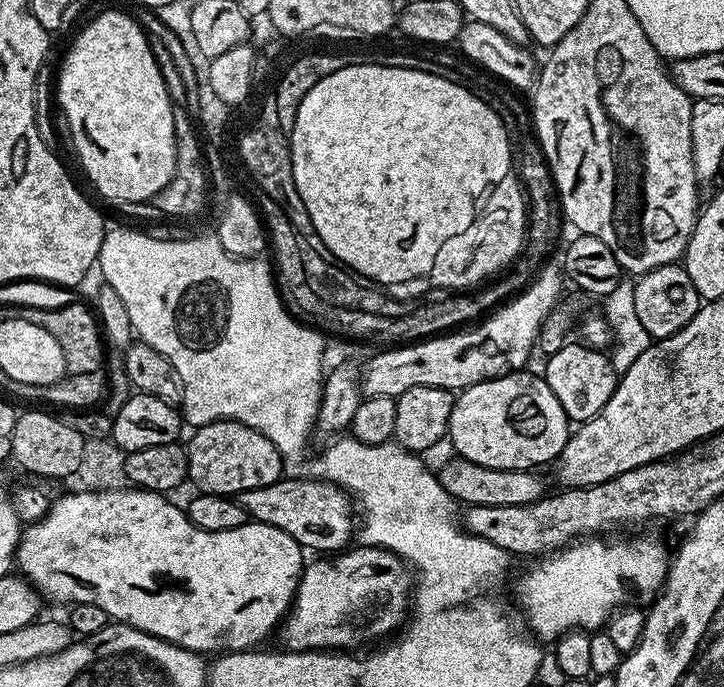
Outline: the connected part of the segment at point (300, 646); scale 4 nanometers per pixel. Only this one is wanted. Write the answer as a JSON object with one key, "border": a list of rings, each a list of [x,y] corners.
{"border":[[[352,546],[335,558],[313,560],[300,575],[296,597],[278,632],[287,651],[360,650],[371,640],[391,637],[405,623],[414,580],[409,565],[393,552]]]}

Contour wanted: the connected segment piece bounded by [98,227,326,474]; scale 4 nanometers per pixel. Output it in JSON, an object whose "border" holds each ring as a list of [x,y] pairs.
{"border":[[[109,227],[104,233],[104,241],[100,247],[98,272],[104,275],[103,283],[112,288],[114,294],[118,294],[118,298],[122,298],[122,302],[126,306],[126,314],[130,314],[133,333],[143,343],[156,350],[158,354],[164,355],[173,364],[179,377],[182,378],[184,383],[183,419],[187,423],[189,420],[193,429],[201,428],[204,424],[215,420],[236,420],[240,424],[250,426],[261,432],[266,438],[270,438],[270,442],[280,452],[280,458],[289,473],[299,473],[296,471],[304,464],[304,451],[308,448],[308,435],[311,434],[312,428],[314,432],[314,425],[320,415],[320,390],[326,375],[326,367],[324,368],[325,337],[317,329],[297,319],[286,307],[282,294],[276,289],[274,272],[269,261],[264,258],[244,260],[240,256],[231,256],[229,252],[222,250],[222,246],[212,234],[192,236],[189,240],[159,240],[158,237],[147,236],[144,232],[131,232],[128,228]]]}

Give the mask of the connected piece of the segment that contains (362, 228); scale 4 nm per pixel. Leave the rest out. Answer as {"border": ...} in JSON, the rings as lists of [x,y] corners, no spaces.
{"border":[[[349,62],[342,70],[338,70],[334,74],[330,74],[326,78],[322,78],[322,82],[318,82],[318,86],[314,86],[314,90],[310,90],[310,94],[306,94],[306,98],[302,102],[302,106],[298,110],[298,118],[294,118],[294,126],[290,130],[290,155],[292,158],[292,181],[298,190],[298,194],[302,198],[302,202],[306,202],[306,214],[310,214],[310,218],[314,222],[314,230],[322,238],[322,242],[326,242],[326,250],[330,250],[330,254],[334,254],[334,258],[338,258],[346,266],[350,266],[358,274],[362,274],[366,278],[370,278],[374,282],[385,286],[396,286],[392,284],[409,283],[412,276],[416,276],[416,272],[424,272],[424,268],[428,268],[428,264],[432,264],[432,256],[438,255],[438,250],[442,250],[442,242],[446,242],[446,238],[454,238],[454,234],[462,234],[475,222],[478,215],[478,207],[476,208],[476,199],[483,197],[485,193],[491,190],[498,182],[502,182],[502,178],[510,175],[512,168],[512,145],[507,140],[507,132],[503,128],[502,122],[499,120],[498,114],[494,112],[488,104],[487,99],[475,96],[470,89],[466,88],[463,83],[455,84],[448,81],[444,77],[436,77],[430,72],[423,72],[418,69],[400,69],[387,68],[386,65],[377,62],[371,64],[356,64]]]}

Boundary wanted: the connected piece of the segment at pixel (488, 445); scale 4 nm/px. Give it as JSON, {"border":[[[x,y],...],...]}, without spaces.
{"border":[[[517,370],[507,376],[484,380],[481,384],[471,384],[463,389],[455,397],[446,440],[452,443],[456,451],[453,453],[459,459],[469,460],[478,466],[494,470],[536,470],[541,467],[539,464],[551,465],[555,461],[566,446],[569,435],[569,418],[562,410],[558,398],[554,398],[554,390],[550,390],[543,375],[531,376],[528,370]]]}

